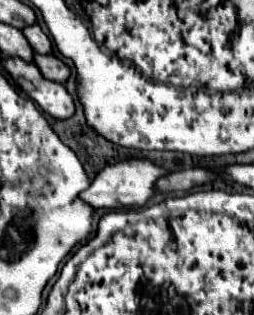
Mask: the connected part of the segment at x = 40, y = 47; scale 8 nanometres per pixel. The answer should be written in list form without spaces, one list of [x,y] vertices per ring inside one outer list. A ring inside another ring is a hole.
[[[38,24],[30,26],[30,28],[24,28],[22,32],[28,38],[28,42],[32,44],[36,54],[52,54],[52,44],[50,44],[48,36],[42,32],[42,28]]]

